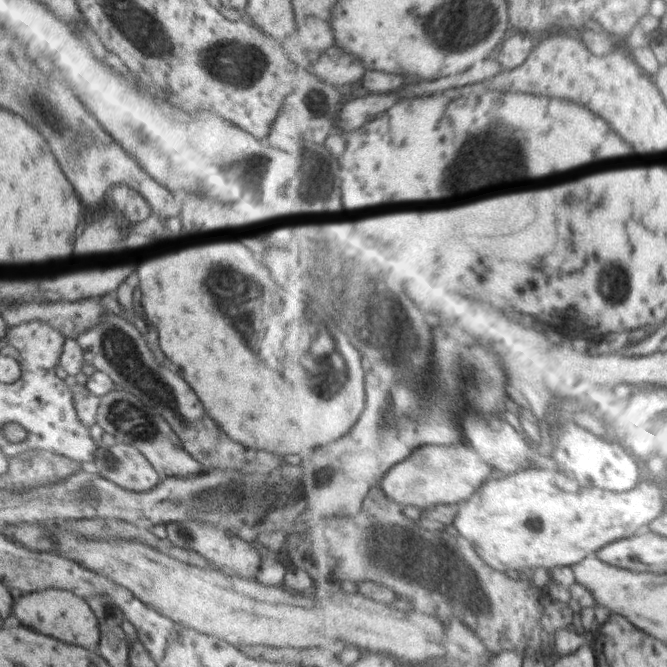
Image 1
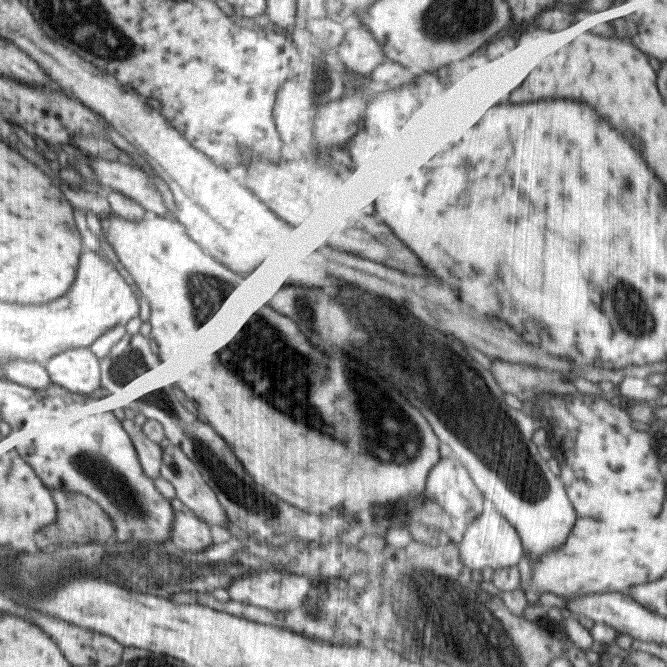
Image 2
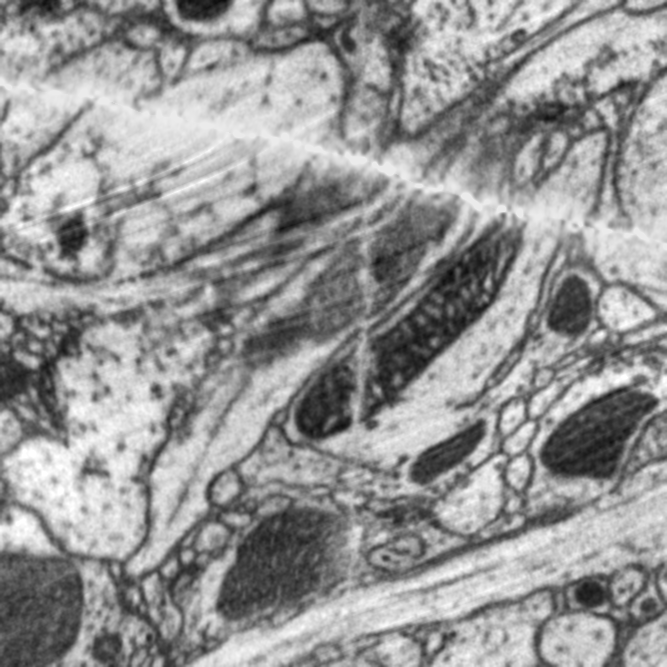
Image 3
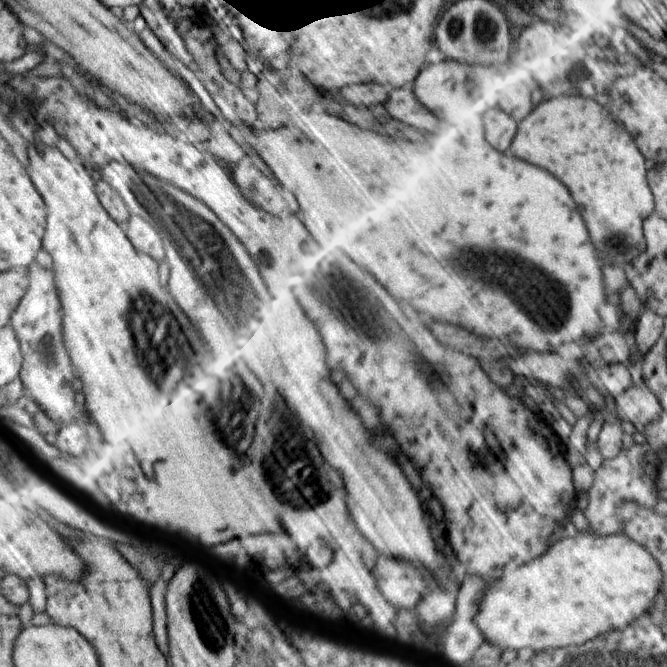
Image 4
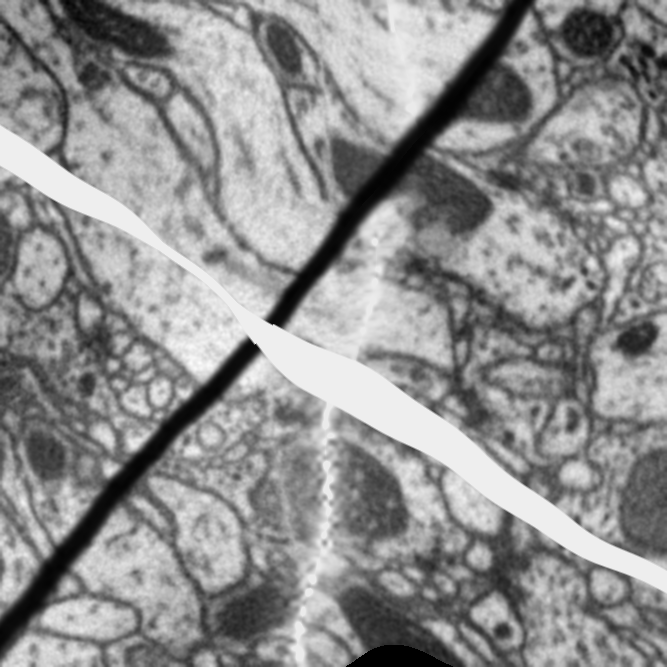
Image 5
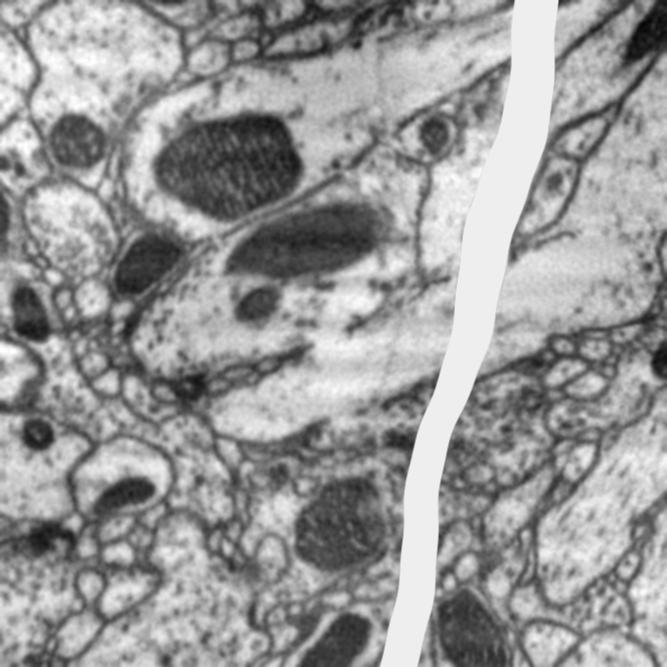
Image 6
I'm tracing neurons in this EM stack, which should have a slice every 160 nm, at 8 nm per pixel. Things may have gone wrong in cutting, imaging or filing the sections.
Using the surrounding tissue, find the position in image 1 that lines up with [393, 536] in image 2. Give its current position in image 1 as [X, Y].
[328, 472]

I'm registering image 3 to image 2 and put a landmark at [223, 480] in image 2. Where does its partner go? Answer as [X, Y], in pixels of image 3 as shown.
[479, 429]

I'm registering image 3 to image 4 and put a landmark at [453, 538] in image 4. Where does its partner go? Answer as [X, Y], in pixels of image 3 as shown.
[169, 444]

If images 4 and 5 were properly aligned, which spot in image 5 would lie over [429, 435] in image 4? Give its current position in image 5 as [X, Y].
[473, 247]

